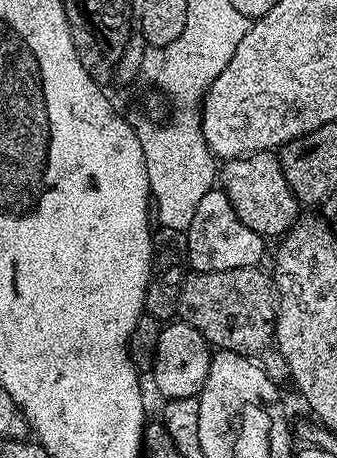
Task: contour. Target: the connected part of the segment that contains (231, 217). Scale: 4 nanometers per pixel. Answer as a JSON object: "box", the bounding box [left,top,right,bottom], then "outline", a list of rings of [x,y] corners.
{"box":[189,189,266,272],"outline":[[[220,189],[209,191],[199,201],[195,209],[195,217],[191,217],[189,226],[189,264],[194,272],[222,271],[223,269],[243,269],[244,267],[256,267],[265,255],[266,240],[261,238],[255,229],[247,229],[243,221],[231,209],[231,201]]]}

